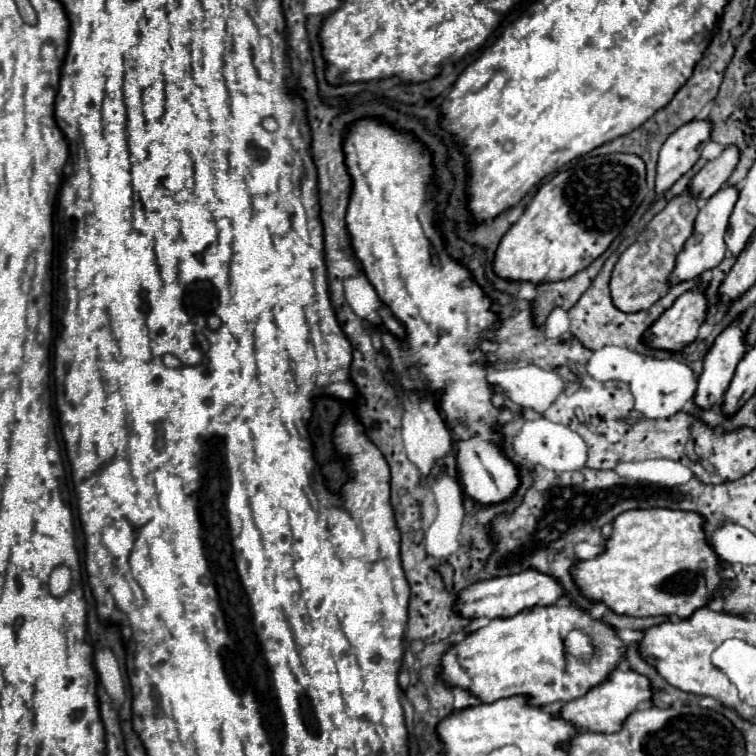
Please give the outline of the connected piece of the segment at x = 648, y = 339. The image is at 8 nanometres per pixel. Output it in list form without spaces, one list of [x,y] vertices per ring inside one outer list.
[[[696,284],[692,290],[684,292],[646,332],[644,342],[652,348],[662,350],[682,350],[686,344],[694,342],[700,326],[706,320],[708,298],[706,286]]]

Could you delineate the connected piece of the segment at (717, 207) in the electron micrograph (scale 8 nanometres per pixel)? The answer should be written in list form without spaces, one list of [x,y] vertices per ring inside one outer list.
[[[724,184],[724,188],[720,188],[712,198],[708,198],[706,206],[700,208],[698,216],[696,216],[696,224],[694,224],[694,234],[688,238],[688,244],[684,246],[684,252],[680,252],[678,260],[676,260],[676,268],[672,272],[672,284],[684,282],[684,280],[692,280],[698,274],[702,274],[708,268],[714,268],[722,262],[724,254],[726,254],[726,244],[724,244],[724,234],[728,228],[728,218],[732,214],[732,208],[738,200],[738,188]]]

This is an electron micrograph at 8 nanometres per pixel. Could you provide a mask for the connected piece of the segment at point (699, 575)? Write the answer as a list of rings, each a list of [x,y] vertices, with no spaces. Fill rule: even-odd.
[[[668,508],[622,512],[612,522],[612,534],[606,542],[606,550],[598,558],[582,560],[576,568],[572,568],[572,576],[576,584],[582,588],[584,596],[596,602],[604,602],[616,614],[678,616],[682,620],[690,618],[698,608],[708,606],[716,594],[730,594],[732,582],[722,572],[722,560],[716,556],[714,548],[708,544],[704,534],[704,516],[696,512]]]

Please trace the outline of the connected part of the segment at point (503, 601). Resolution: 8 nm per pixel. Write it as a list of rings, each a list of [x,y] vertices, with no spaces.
[[[524,570],[520,574],[510,574],[502,578],[492,578],[492,580],[482,580],[466,590],[460,592],[456,612],[468,618],[508,618],[514,616],[516,612],[522,612],[524,608],[534,608],[534,606],[550,606],[556,604],[560,598],[566,596],[564,586],[550,574],[536,572],[536,570]]]

